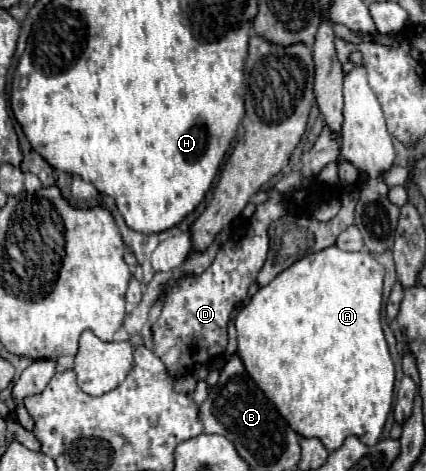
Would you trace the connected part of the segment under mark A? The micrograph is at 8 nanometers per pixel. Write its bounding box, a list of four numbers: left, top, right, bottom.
[236,245,395,451]

